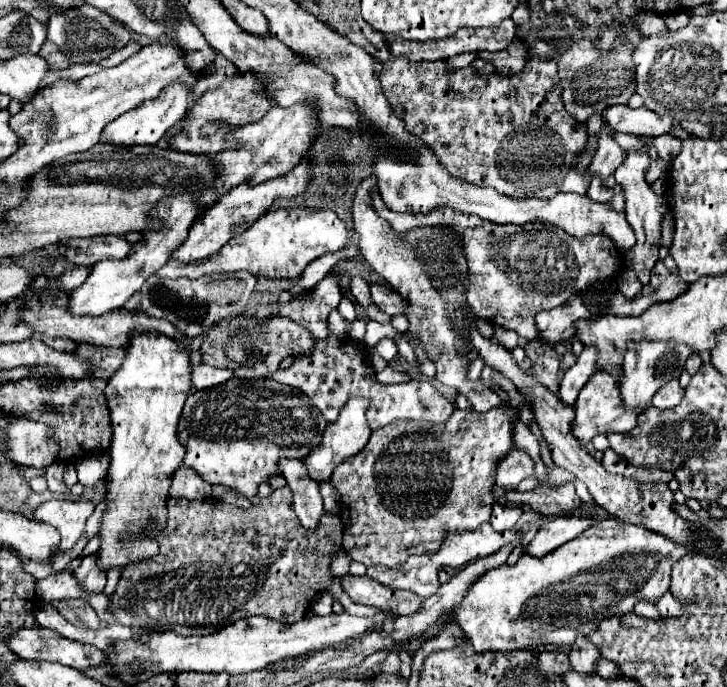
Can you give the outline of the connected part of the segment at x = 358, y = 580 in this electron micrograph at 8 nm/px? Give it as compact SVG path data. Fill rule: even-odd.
M341 576L341 588L345 594L351 596L353 602L357 604L365 604L365 606L377 606L383 612L391 612L391 614L411 614L415 612L423 602L417 602L417 596L411 592L403 592L403 590L391 590L385 588L383 584L377 584L375 580L371 580L369 576Z

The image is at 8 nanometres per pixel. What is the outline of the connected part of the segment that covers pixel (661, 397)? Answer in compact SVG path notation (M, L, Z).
M671 380L671 382L667 382L663 388L659 388L657 392L655 392L655 396L653 396L653 406L655 408L673 408L673 406L677 406L681 400L683 400L683 388L679 386L679 382L677 380Z

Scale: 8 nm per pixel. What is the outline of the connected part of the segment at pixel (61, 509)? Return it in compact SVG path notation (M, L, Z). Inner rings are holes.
M49 500L43 502L35 512L33 518L39 522L47 522L61 534L59 552L71 550L79 536L85 530L87 518L93 514L93 502L67 502L67 500Z

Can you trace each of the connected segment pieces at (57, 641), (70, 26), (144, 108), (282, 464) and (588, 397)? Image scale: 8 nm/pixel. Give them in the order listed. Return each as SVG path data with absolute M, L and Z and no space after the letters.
M23 628L21 632L9 636L5 644L9 644L9 648L13 648L13 652L21 658L51 660L77 670L95 668L105 662L105 654L99 648L69 640L47 628Z
M83 4L65 14L55 14L49 20L47 40L55 42L71 62L99 62L129 44L129 30L125 26L115 26L107 14Z
M171 84L169 88L165 88L165 92L161 96L157 96L157 100L145 100L145 104L133 108L133 112L125 112L117 120L113 120L113 124L107 124L103 128L101 140L111 142L111 144L125 144L125 146L157 144L169 128L173 128L179 120L185 118L185 112L189 112L191 94L193 94L193 90L185 88L185 84Z
M279 460L279 472L287 480L287 486L293 492L293 510L307 530L315 530L323 510L323 500L319 494L319 484L309 480L301 460Z
M595 372L587 384L583 386L583 390L577 396L575 402L575 420L571 426L571 434L585 446L591 444L591 440L597 434L613 434L613 432L629 432L631 428L635 428L637 424L637 412L629 412L621 398L619 398L619 380L609 376L607 372Z

